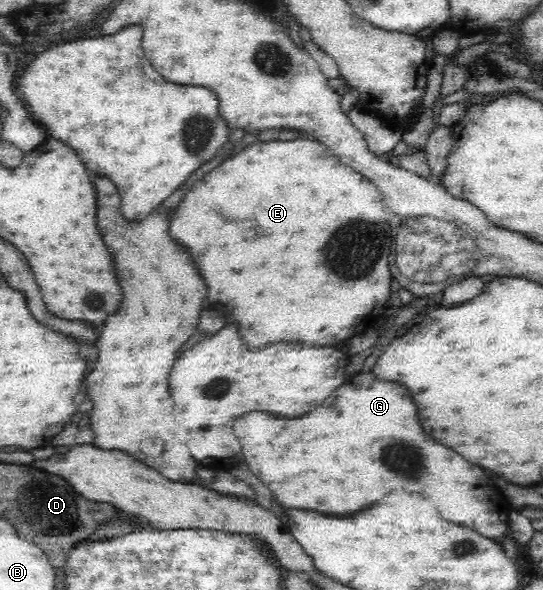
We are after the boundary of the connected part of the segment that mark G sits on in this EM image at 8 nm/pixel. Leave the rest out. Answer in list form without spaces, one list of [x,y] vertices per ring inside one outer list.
[[[362,372],[350,378],[346,384],[342,384],[342,388],[336,388],[320,408],[314,408],[302,418],[284,420],[284,418],[272,418],[266,412],[250,412],[246,416],[240,416],[234,422],[234,432],[240,438],[244,460],[248,462],[250,470],[276,494],[278,502],[288,508],[318,510],[322,514],[346,516],[350,512],[368,508],[370,504],[374,504],[384,494],[396,488],[398,490],[406,488],[408,492],[416,492],[424,498],[426,496],[432,498],[434,494],[438,494],[434,486],[452,482],[452,488],[456,486],[460,490],[458,498],[462,500],[470,498],[472,512],[480,510],[478,512],[480,516],[478,520],[472,520],[468,518],[472,514],[440,514],[442,518],[462,522],[464,526],[470,526],[476,532],[495,541],[500,540],[502,534],[506,534],[510,508],[504,499],[499,497],[495,488],[494,490],[490,488],[490,484],[476,484],[476,480],[482,476],[482,468],[468,464],[460,454],[438,444],[434,438],[430,438],[422,430],[418,420],[418,408],[410,392],[406,392],[402,384],[386,384],[386,380],[374,380],[370,372]]]

